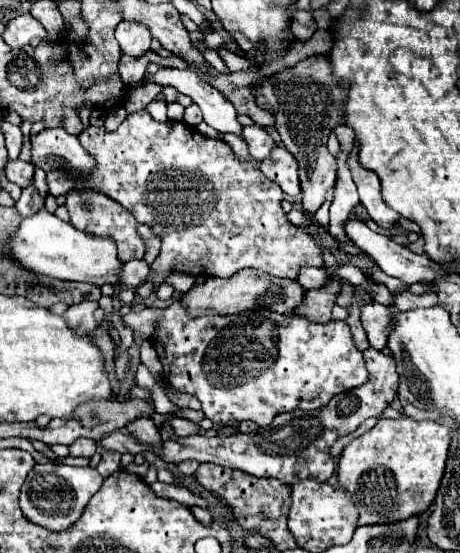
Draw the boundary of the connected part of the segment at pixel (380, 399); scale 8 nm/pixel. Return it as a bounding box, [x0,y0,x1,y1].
[102,348,398,484]

